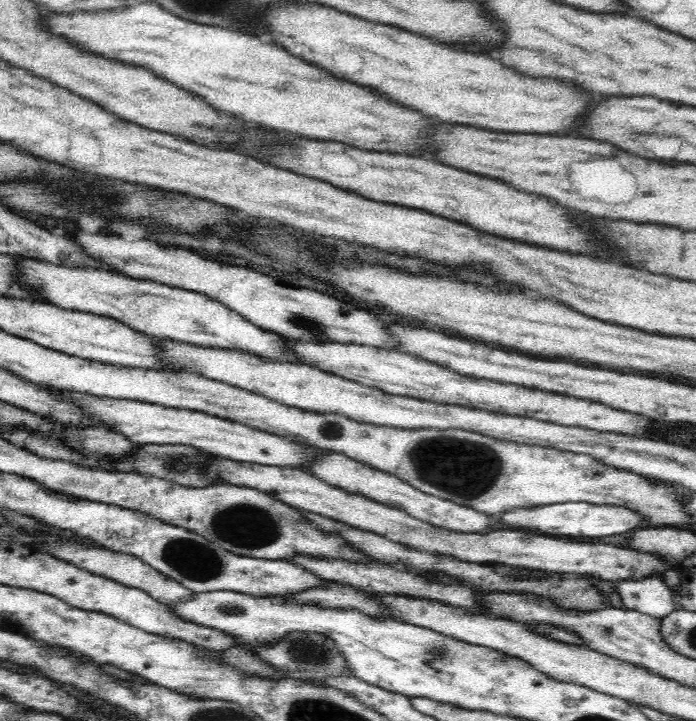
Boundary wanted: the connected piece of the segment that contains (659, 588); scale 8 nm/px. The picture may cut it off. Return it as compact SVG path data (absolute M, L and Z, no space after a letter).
M650 577L639 581L618 581L616 584L618 594L624 603L623 608L637 610L642 614L647 614L652 618L663 619L674 611L674 599L670 587L662 580L662 577Z

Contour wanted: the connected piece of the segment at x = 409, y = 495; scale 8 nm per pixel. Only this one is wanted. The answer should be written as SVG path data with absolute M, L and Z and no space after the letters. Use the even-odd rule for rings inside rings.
M326 451L324 455L326 456L322 456L320 460L314 460L314 464L307 468L311 468L310 473L312 475L320 478L320 480L328 483L330 486L343 489L351 494L364 495L364 497L384 503L386 506L403 510L406 514L441 529L464 534L484 534L492 531L489 528L492 518L488 514L478 512L467 506L460 506L452 501L423 494L402 480L399 480L398 477L372 467L364 466L360 462L344 457L344 454Z

